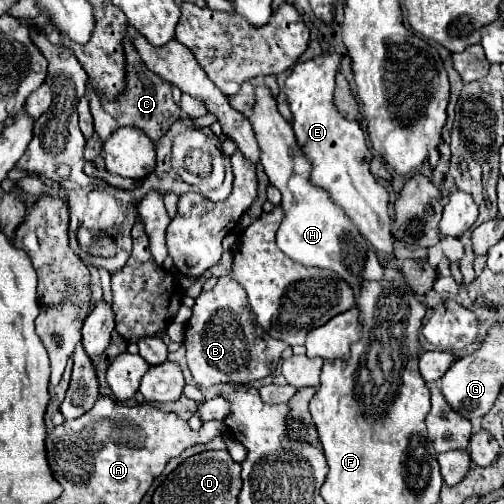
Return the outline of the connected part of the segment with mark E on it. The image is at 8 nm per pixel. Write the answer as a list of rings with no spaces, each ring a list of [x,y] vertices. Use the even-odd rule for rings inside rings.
[[[327,54],[293,68],[291,76],[285,80],[283,92],[293,114],[293,130],[299,148],[311,162],[311,184],[323,188],[331,200],[343,208],[351,222],[359,228],[361,236],[377,250],[381,258],[395,258],[391,218],[387,212],[389,194],[369,172],[371,150],[365,142],[365,134],[357,122],[343,118],[333,106],[335,74],[339,68],[339,56]]]

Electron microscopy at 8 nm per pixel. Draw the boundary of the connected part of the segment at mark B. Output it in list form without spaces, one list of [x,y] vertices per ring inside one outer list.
[[[221,276],[213,290],[201,292],[195,298],[193,316],[185,324],[185,340],[189,370],[201,388],[221,386],[221,384],[251,384],[269,376],[287,348],[283,340],[275,340],[259,328],[253,312],[247,304],[243,288],[231,280],[231,276]]]

